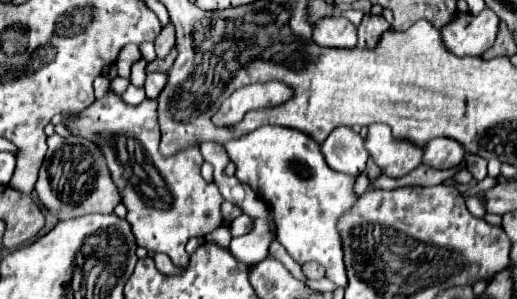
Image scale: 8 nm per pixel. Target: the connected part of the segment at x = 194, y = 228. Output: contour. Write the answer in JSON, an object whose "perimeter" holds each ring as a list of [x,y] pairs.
{"perimeter":[[[111,89],[105,97],[95,99],[91,107],[79,113],[65,111],[63,117],[67,117],[63,125],[71,135],[91,139],[101,149],[111,179],[119,189],[121,203],[127,207],[125,219],[131,223],[137,245],[151,253],[167,253],[173,265],[187,267],[189,255],[185,253],[185,243],[191,237],[211,233],[223,223],[223,197],[217,185],[207,183],[199,173],[203,163],[199,147],[187,147],[171,157],[163,157],[159,153],[161,131],[157,121],[157,101],[145,99],[141,105],[131,107]]]}

